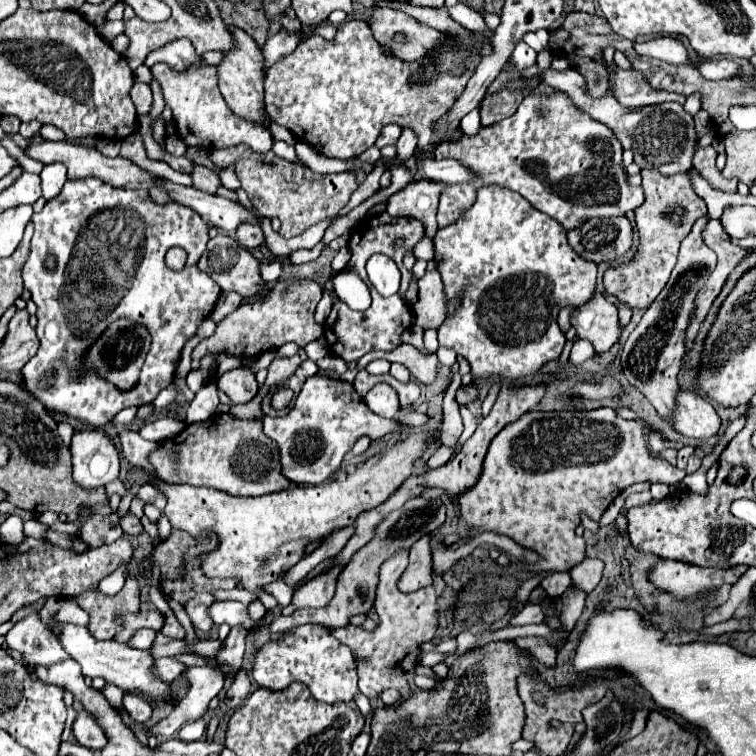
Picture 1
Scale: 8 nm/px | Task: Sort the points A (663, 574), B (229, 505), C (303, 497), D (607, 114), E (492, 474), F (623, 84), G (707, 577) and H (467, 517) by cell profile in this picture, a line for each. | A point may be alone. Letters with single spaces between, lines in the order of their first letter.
A G
B C
D
E H
F

